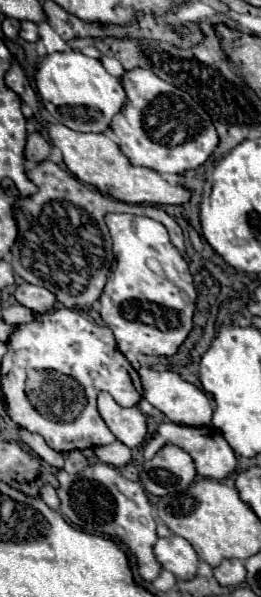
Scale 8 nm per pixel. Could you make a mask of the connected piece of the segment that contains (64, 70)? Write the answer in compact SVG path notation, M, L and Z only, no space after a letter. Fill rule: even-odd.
M64 51L46 55L34 75L36 89L44 101L46 111L62 125L74 131L106 133L114 115L126 101L126 91L118 77L110 75L98 59L90 59L80 51Z

